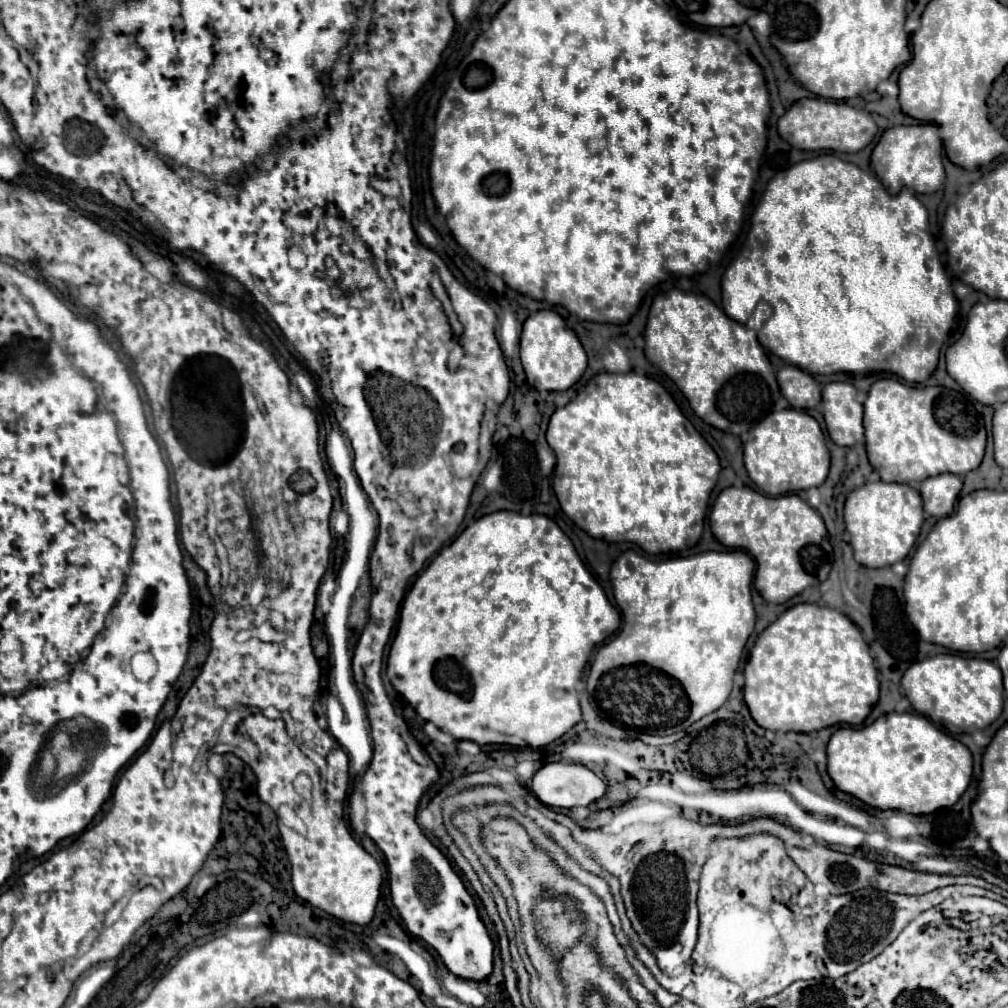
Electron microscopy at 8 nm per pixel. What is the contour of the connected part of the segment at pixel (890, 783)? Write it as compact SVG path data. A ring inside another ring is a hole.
M888 713L868 727L842 727L828 743L828 775L836 787L856 799L878 807L898 809L912 815L928 815L944 807L952 807L972 779L972 753L952 735L938 729L930 719L918 713Z

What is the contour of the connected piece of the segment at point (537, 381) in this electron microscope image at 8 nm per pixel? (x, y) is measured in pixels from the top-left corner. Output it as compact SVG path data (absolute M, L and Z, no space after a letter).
M538 311L524 321L520 337L520 359L528 377L528 383L538 391L566 391L570 389L586 369L586 353L580 339L566 327L564 319L556 311Z

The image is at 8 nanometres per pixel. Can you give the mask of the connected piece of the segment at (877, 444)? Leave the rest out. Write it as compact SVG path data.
M880 379L864 403L863 425L870 465L886 483L922 481L942 473L966 475L980 467L986 427L966 393L946 387L908 387L896 379Z

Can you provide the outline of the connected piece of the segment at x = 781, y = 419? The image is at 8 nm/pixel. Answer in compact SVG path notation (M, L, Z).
M784 409L762 419L744 443L744 465L750 479L766 495L784 495L818 487L826 481L830 469L830 453L820 425L806 411Z

